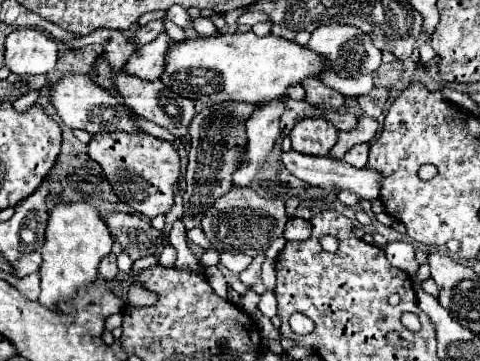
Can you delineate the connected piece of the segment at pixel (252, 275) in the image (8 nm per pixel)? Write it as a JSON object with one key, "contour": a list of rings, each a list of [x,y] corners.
{"contour":[[[256,256],[256,262],[250,268],[246,268],[244,272],[240,272],[240,282],[244,286],[250,288],[260,278],[260,266],[262,266],[262,262],[264,262],[264,256]]]}

